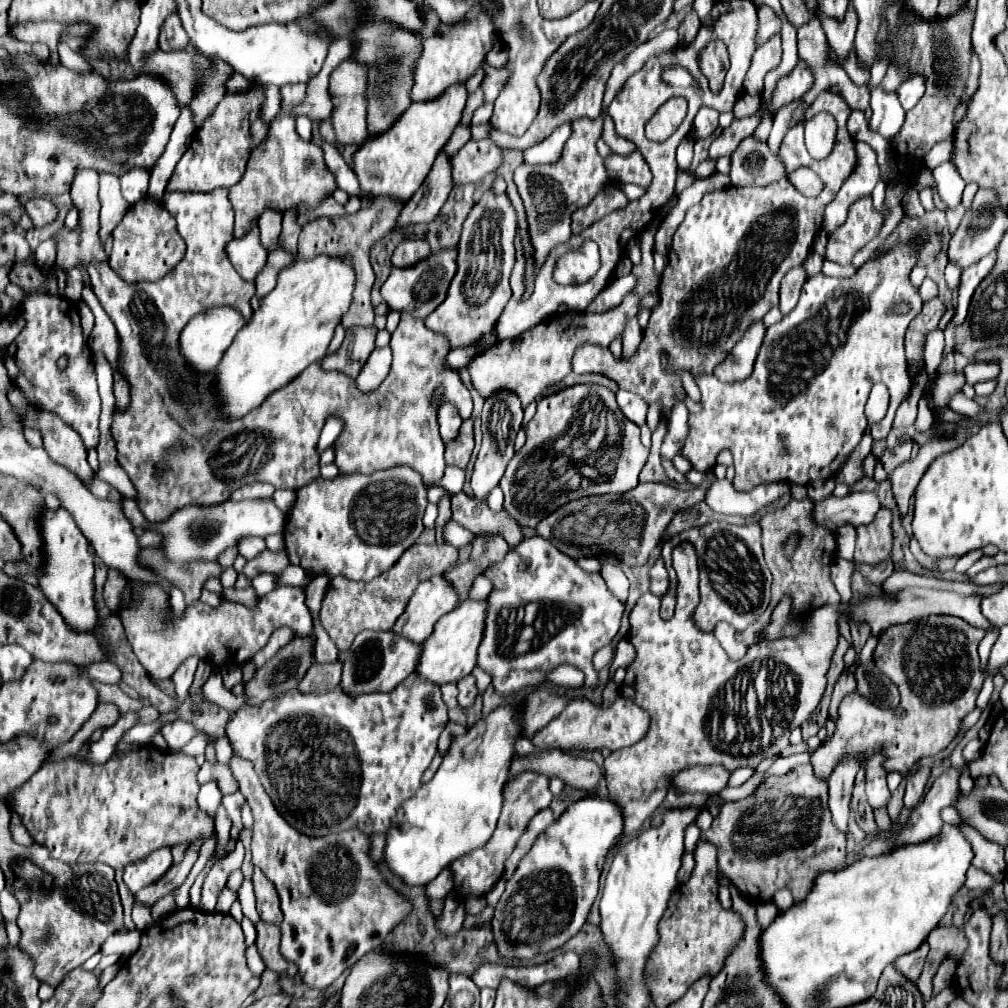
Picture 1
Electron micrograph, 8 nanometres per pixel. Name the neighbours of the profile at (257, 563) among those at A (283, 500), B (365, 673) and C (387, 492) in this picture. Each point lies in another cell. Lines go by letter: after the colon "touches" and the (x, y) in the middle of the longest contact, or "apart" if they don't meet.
A: apart
B: apart
C: touches (287, 557)

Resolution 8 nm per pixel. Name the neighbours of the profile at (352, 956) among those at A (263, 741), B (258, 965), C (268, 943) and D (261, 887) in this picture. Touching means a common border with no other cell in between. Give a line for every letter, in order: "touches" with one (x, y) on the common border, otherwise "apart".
A: touches (282, 815)
B: apart
C: touches (282, 955)
D: touches (275, 890)

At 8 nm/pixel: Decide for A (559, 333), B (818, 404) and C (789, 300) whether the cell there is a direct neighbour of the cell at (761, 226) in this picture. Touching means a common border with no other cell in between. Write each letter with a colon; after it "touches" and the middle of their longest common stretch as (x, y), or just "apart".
A: touches (579, 346)
B: touches (703, 373)
C: touches (782, 280)

